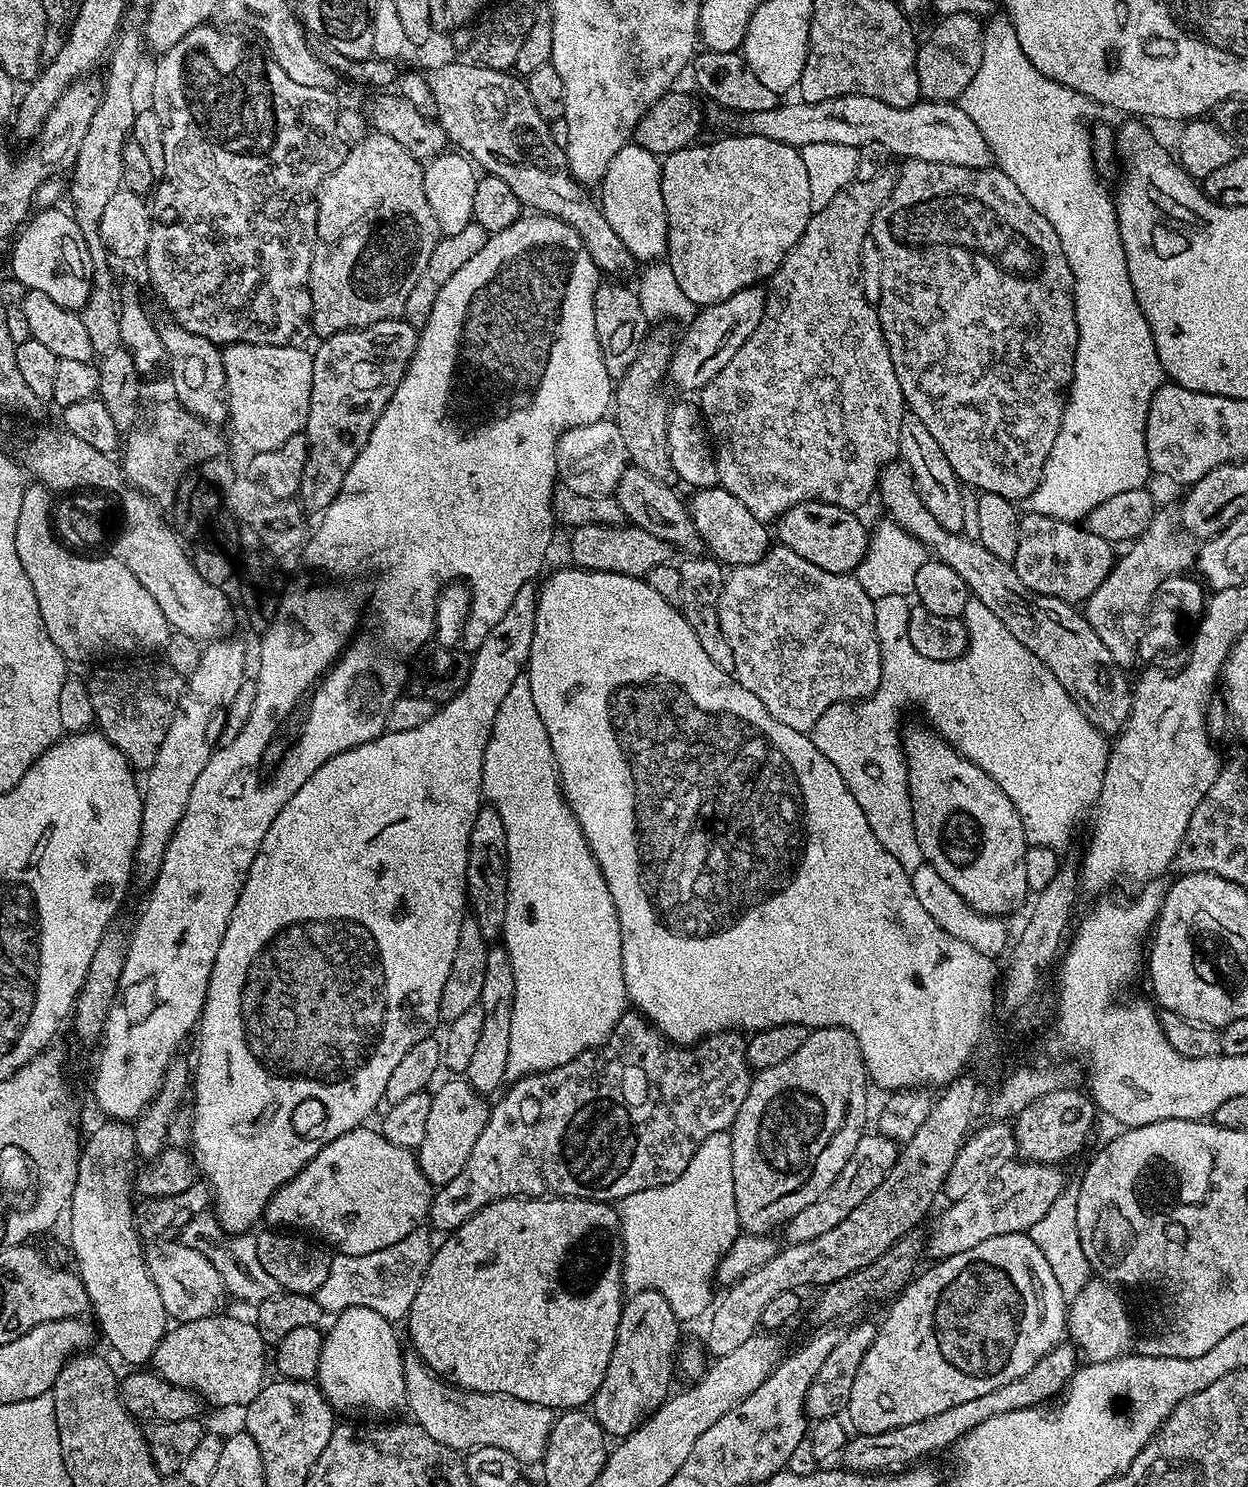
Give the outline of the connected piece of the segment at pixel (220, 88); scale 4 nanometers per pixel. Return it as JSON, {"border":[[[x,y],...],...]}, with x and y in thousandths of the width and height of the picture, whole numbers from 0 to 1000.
{"border":[[[164,15],[158,19],[153,20],[135,35],[131,36],[126,40],[128,41],[126,42],[125,49],[122,51],[122,68],[120,68],[122,75],[127,77],[127,82],[130,82],[130,98],[133,98],[133,112],[131,112],[131,118],[127,119],[123,126],[123,131],[120,134],[122,151],[120,152],[120,163],[119,163],[119,171],[117,173],[119,186],[122,188],[123,195],[128,198],[129,203],[135,206],[134,212],[149,222],[152,222],[152,225],[159,225],[174,233],[216,231],[219,231],[220,227],[234,227],[231,226],[237,226],[240,223],[244,223],[246,224],[248,223],[250,214],[250,196],[247,194],[247,188],[248,187],[248,179],[250,178],[250,169],[253,167],[253,131],[256,129],[256,124],[260,119],[268,117],[268,114],[271,114],[271,112],[274,112],[277,102],[277,98],[274,95],[274,93],[271,91],[271,85],[269,84],[271,69],[269,70],[268,66],[266,65],[267,63],[262,59],[242,58],[240,55],[235,55],[226,47],[226,44],[223,44],[223,42],[220,42],[220,39],[215,37],[211,32],[206,31],[204,32],[204,30],[198,30],[191,22],[192,22],[189,20],[180,20],[170,15]]]}

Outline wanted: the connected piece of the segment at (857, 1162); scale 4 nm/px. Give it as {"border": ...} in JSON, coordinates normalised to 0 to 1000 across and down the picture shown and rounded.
{"border":[[[704,763],[692,764],[688,768],[684,776],[681,776],[681,781],[678,781],[678,784],[675,784],[675,790],[671,790],[671,792],[668,792],[665,800],[662,800],[662,803],[659,803],[659,806],[655,806],[655,808],[649,808],[649,811],[646,811],[646,814],[636,816],[636,819],[631,820],[627,827],[629,835],[631,837],[649,835],[649,833],[656,833],[658,830],[668,827],[668,824],[671,824],[671,822],[675,822],[675,819],[678,819],[678,816],[681,816],[681,814],[684,814],[684,811],[688,811],[689,809],[694,808],[694,806],[697,806],[699,801],[708,794],[710,790],[713,790],[719,777],[718,767]]]}

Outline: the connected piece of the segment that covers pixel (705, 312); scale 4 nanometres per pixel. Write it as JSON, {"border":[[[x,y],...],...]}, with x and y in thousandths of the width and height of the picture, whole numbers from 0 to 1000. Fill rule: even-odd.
{"border":[[[603,192],[591,195],[585,200],[575,204],[562,206],[556,215],[550,219],[548,227],[541,229],[538,241],[535,243],[534,255],[545,261],[557,264],[571,256],[572,252],[591,238],[595,230],[604,225],[607,217],[611,217],[611,208],[614,196],[611,193]]]}

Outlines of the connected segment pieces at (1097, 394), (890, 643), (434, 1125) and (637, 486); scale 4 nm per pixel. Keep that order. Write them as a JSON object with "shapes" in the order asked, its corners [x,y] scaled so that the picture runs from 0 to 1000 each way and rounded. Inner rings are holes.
{"shapes":[[[[798,9],[795,11],[788,16],[788,23],[789,34],[787,37],[787,44],[784,44],[784,50],[780,50],[777,58],[774,58],[774,61],[769,65],[768,71],[771,74],[774,74],[774,77],[777,77],[777,79],[780,79],[784,87],[787,87],[790,95],[795,100],[795,104],[801,115],[808,118],[813,122],[813,125],[816,125],[816,128],[819,128],[819,130],[822,130],[822,136],[825,136],[825,139],[829,139],[829,141],[835,143],[838,149],[841,149],[841,152],[845,152],[845,155],[851,163],[851,168],[854,168],[854,176],[857,176],[857,182],[861,184],[861,206],[862,206],[862,216],[864,217],[864,233],[861,241],[859,260],[856,262],[856,272],[853,274],[851,286],[848,289],[848,295],[845,295],[845,300],[838,308],[838,313],[833,322],[833,326],[829,330],[829,332],[824,334],[822,342],[824,344],[831,344],[841,348],[865,351],[873,346],[877,341],[883,340],[883,338],[886,338],[888,335],[897,332],[899,330],[916,328],[920,325],[921,315],[920,314],[920,306],[918,305],[918,281],[921,276],[921,270],[927,262],[934,258],[934,254],[931,243],[928,241],[928,235],[925,233],[925,225],[918,217],[918,211],[915,210],[915,206],[912,204],[912,200],[909,198],[909,192],[905,190],[905,182],[902,180],[902,168],[899,165],[899,160],[896,155],[896,147],[894,146],[892,132],[889,131],[889,127],[887,129],[881,124],[881,120],[878,119],[880,111],[875,106],[875,89],[873,88],[873,84],[879,80],[879,79],[877,79],[878,75],[880,75],[878,68],[874,67],[870,63],[867,63],[851,55],[843,54],[838,50],[835,50],[835,47],[832,47],[829,44],[829,42],[819,34],[819,31],[816,28],[816,23],[807,10]]],[[[720,399],[704,401],[700,403],[700,421],[702,422],[702,428],[705,432],[707,445],[707,456],[704,459],[704,463],[700,464],[699,468],[696,468],[688,472],[677,472],[665,475],[665,477],[662,477],[662,480],[659,480],[659,483],[655,483],[655,486],[651,489],[649,494],[652,502],[655,502],[655,504],[659,504],[659,507],[662,507],[662,510],[665,510],[665,512],[668,512],[668,515],[671,515],[671,518],[679,529],[679,533],[684,534],[688,542],[691,542],[691,547],[694,547],[694,553],[697,553],[697,558],[700,558],[700,564],[704,564],[704,566],[707,566],[708,571],[720,579],[720,582],[725,584],[728,587],[734,586],[737,581],[741,580],[739,569],[736,566],[736,561],[732,558],[731,540],[728,533],[728,512],[724,510],[723,489],[721,490],[721,478],[724,476],[729,475],[730,473],[734,476],[738,476],[740,479],[744,479],[747,481],[746,489],[752,492],[759,500],[763,501],[772,510],[780,512],[793,523],[796,523],[796,526],[800,526],[800,529],[803,529],[806,537],[809,537],[809,539],[813,539],[813,542],[819,550],[821,564],[824,568],[852,572],[858,566],[859,562],[861,561],[862,556],[865,554],[865,551],[871,546],[873,548],[873,544],[877,541],[880,534],[883,531],[885,518],[889,505],[889,500],[885,493],[880,492],[872,485],[870,480],[867,480],[864,477],[864,475],[857,469],[857,467],[853,465],[851,459],[848,459],[848,456],[845,456],[845,453],[841,453],[840,449],[829,440],[825,440],[825,437],[822,437],[822,434],[819,434],[819,432],[816,432],[816,429],[813,429],[813,426],[809,426],[809,424],[806,424],[806,421],[803,421],[803,418],[800,418],[799,414],[791,408],[787,408],[785,403],[776,403],[771,415],[772,419],[776,421],[776,438],[772,441],[768,441],[767,444],[761,445],[748,445],[745,443],[736,440],[736,437],[732,437],[732,432],[729,432],[729,424],[728,423],[729,406],[727,406],[728,404]]],[[[359,725],[350,734],[345,735],[345,750],[341,754],[341,765],[335,773],[338,790],[341,790],[344,796],[352,798],[367,792],[367,787],[373,784],[380,768],[391,754],[393,742],[385,735],[381,734],[372,725]]],[[[506,313],[501,314],[498,321],[495,321],[493,335],[495,340],[498,340],[501,350],[504,353],[518,356],[518,359],[524,359],[524,362],[530,362],[530,364],[538,366],[539,369],[548,371],[548,373],[561,373],[565,371],[559,356],[553,348],[549,337],[538,325],[524,324],[518,316],[511,316]]]]}

